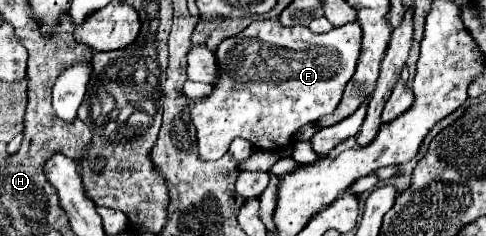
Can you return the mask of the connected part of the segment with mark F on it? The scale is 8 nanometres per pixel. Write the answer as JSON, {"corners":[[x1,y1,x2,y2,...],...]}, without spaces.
{"corners":[[277,19,253,21,243,33,227,37,213,51,217,59,217,81,211,85,211,95,203,99,189,101,191,123,197,129,197,147,201,159,221,159,235,137,247,139,257,151,281,151,285,149,295,133,307,125,315,123,319,117,333,113,347,81,355,71,355,63,361,49,361,27,357,23,347,23,335,27,329,33,311,33,309,27,283,27]]}

